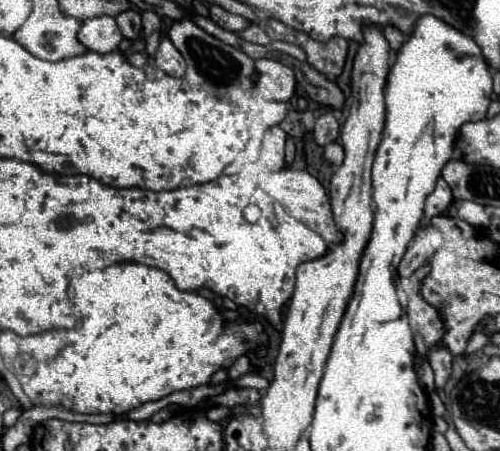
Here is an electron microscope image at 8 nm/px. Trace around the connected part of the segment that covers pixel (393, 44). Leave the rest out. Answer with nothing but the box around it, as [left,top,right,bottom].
[383,27,405,51]

